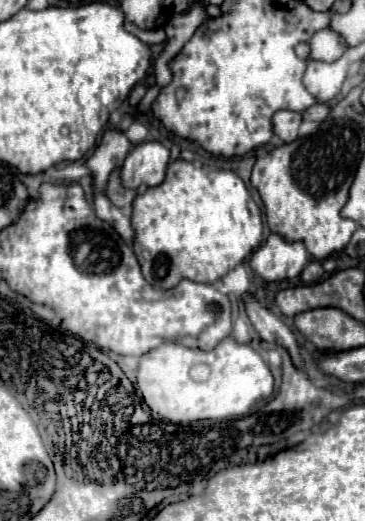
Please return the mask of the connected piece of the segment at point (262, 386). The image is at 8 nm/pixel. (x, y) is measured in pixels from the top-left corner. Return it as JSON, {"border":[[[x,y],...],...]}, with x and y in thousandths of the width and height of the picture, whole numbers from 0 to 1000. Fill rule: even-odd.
{"border":[[[616,647],[578,674],[447,658],[381,689],[375,735],[408,785],[468,812],[671,800],[699,774],[737,766],[753,743],[753,727],[715,681],[682,662],[649,658],[638,647]]]}

